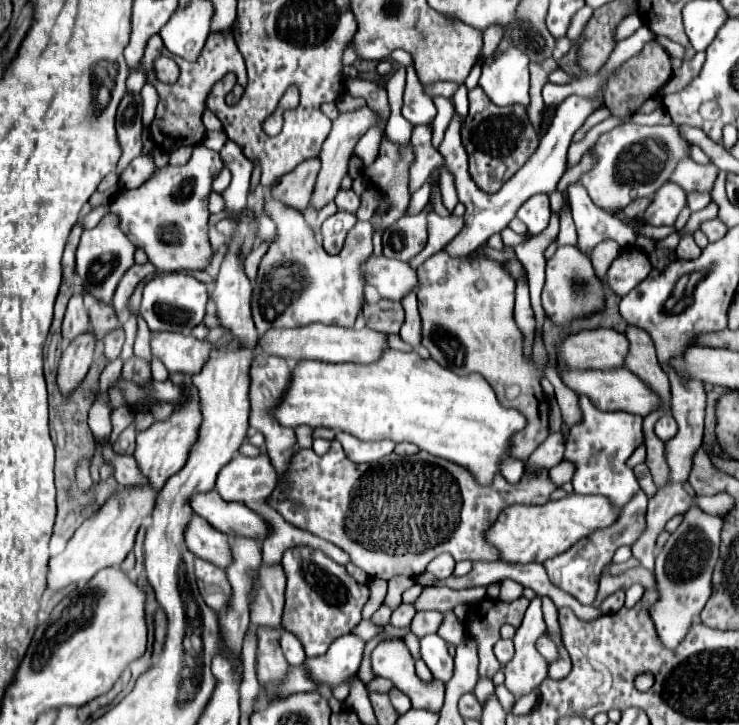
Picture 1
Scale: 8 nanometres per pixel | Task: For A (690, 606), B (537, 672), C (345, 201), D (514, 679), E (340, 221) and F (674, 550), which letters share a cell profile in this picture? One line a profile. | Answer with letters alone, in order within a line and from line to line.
A F
B D
C
E

